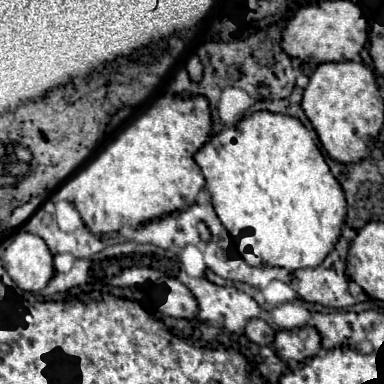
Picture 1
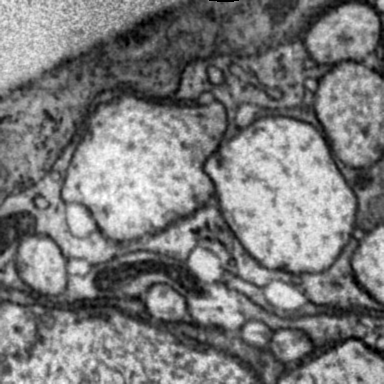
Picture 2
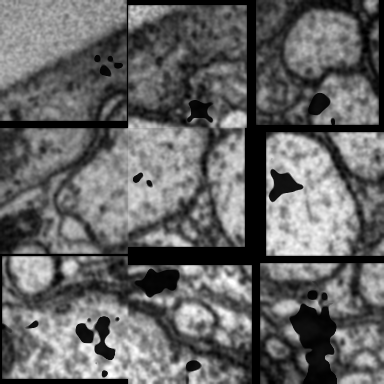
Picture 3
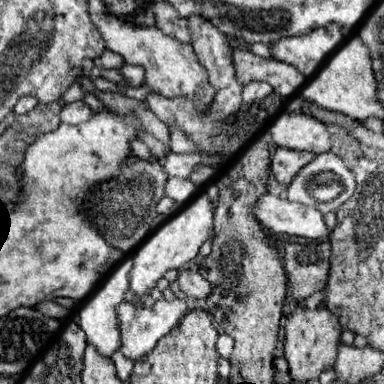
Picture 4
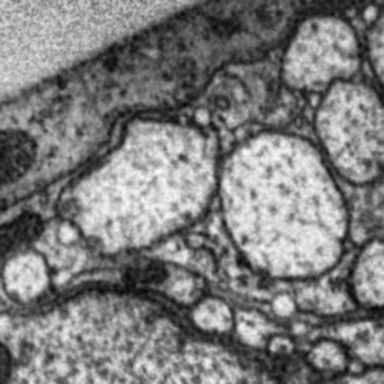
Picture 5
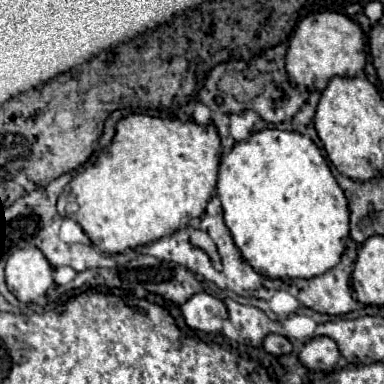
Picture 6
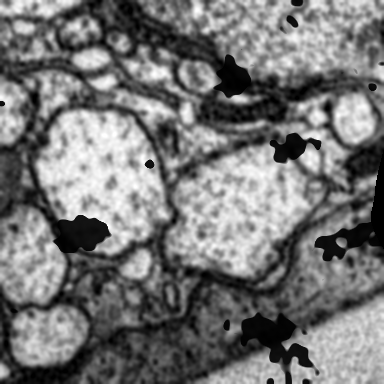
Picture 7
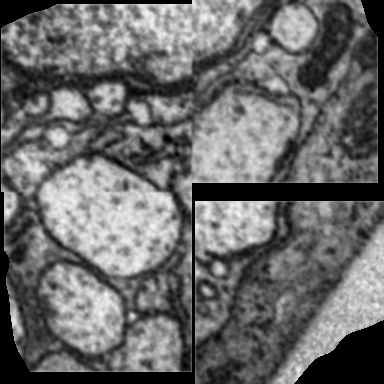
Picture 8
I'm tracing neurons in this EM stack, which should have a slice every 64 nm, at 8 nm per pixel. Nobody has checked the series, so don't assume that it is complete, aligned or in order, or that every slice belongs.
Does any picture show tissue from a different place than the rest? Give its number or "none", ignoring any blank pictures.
4

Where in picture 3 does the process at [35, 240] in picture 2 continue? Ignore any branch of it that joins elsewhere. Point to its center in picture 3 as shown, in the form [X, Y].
[32, 267]

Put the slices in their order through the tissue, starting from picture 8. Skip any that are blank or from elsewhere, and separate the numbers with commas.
8, 5, 6, 3, 7, 1, 2

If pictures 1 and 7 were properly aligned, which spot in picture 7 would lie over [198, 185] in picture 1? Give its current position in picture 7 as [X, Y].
[176, 190]

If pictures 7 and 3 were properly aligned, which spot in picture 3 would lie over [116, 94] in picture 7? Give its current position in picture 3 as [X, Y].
[274, 294]

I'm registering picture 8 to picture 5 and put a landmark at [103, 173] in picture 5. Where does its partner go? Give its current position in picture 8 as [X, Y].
[273, 157]

